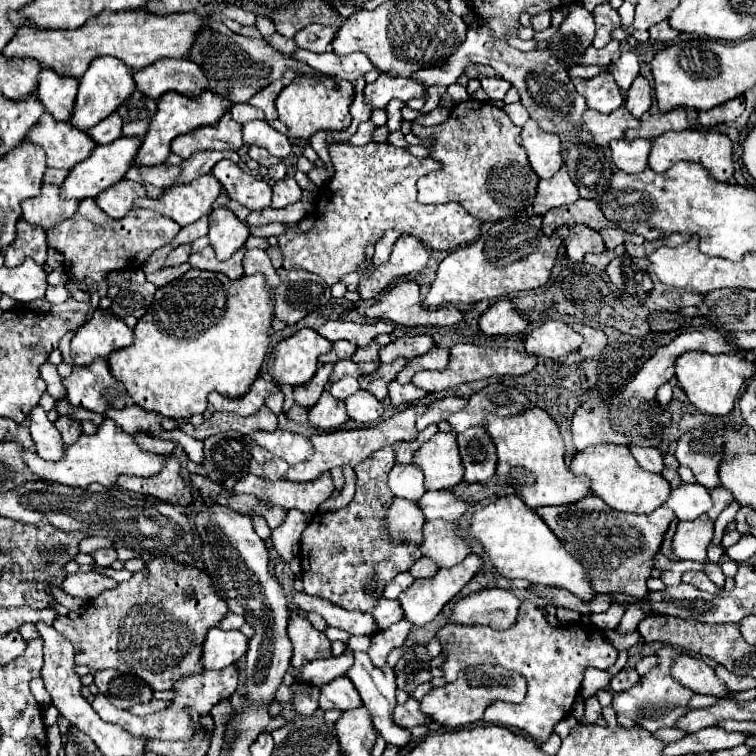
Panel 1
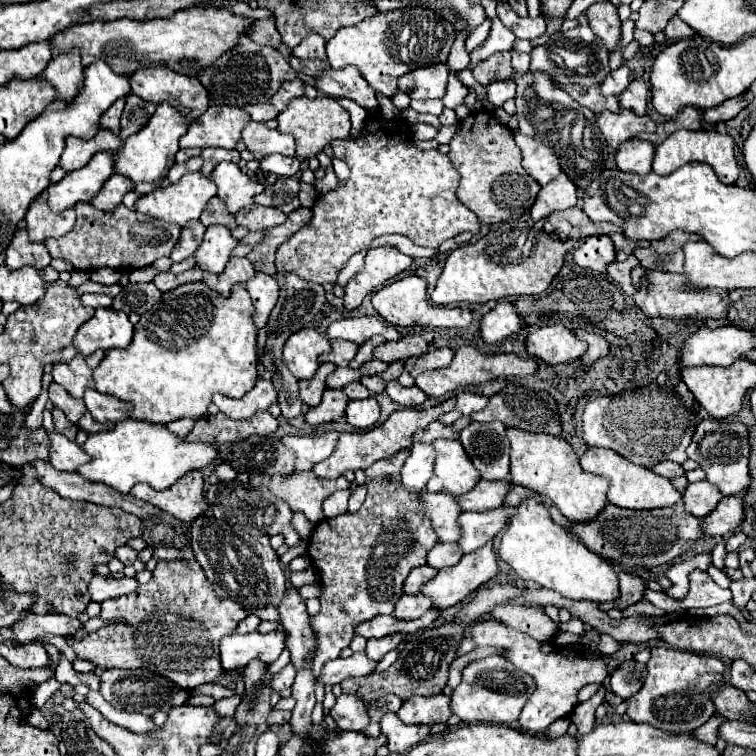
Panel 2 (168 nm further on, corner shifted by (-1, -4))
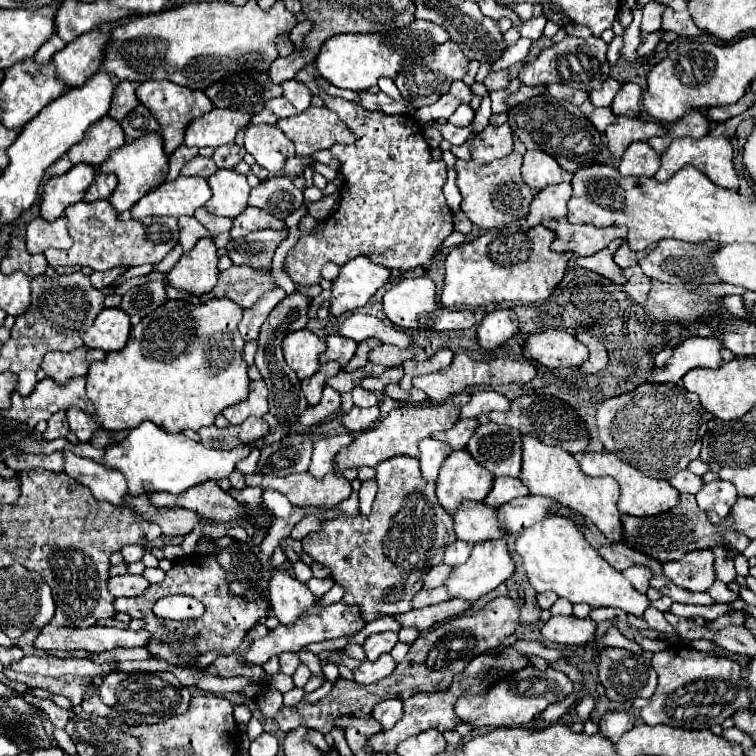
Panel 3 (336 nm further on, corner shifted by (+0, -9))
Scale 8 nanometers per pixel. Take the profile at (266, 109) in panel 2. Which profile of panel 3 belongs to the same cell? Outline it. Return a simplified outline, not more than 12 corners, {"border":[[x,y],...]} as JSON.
{"border":[[285,97],[269,99],[265,107],[279,119],[297,115]]}

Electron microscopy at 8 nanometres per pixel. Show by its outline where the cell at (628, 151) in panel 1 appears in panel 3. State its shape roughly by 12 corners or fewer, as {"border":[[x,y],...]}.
{"border":[[645,141],[627,147],[619,171],[623,177],[653,177],[659,153]]}

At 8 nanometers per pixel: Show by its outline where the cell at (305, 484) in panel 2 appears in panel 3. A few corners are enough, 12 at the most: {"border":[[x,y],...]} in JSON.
{"border":[[339,473],[315,479],[245,475],[247,485],[283,493],[293,505],[337,505],[351,495]]}

